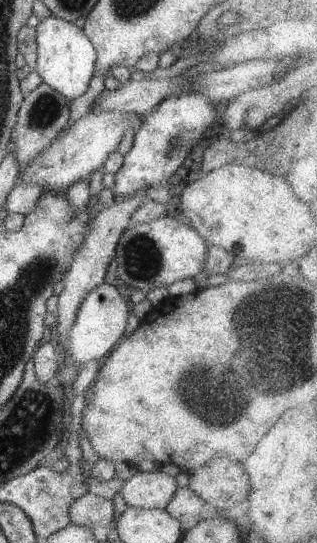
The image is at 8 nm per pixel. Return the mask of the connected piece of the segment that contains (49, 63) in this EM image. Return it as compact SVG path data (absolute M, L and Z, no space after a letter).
M56 16L40 19L35 27L37 60L34 72L66 99L72 100L88 89L88 81L94 75L96 52L82 29L73 22L67 22Z

